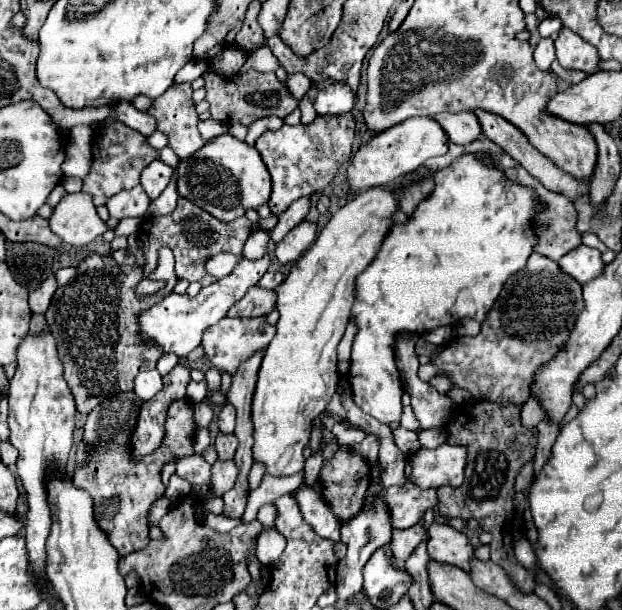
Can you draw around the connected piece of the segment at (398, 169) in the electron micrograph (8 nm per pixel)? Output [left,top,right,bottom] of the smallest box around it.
[347,118,447,192]

